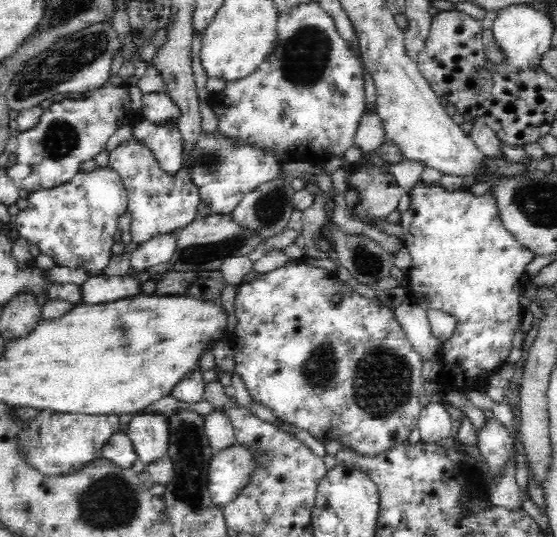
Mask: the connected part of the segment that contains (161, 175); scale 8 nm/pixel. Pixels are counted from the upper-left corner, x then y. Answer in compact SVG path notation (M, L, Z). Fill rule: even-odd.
M133 136L109 152L109 166L121 177L125 184L127 195L127 212L130 212L131 240L134 243L142 242L160 235L176 233L188 226L198 212L200 197L198 188L192 183L186 170L170 177L160 169L158 161L151 148L135 139Z

